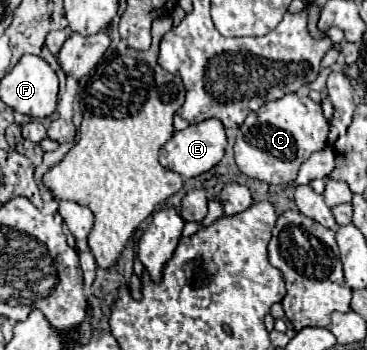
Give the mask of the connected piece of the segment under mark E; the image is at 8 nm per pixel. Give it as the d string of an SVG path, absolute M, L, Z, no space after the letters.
M217 118L203 120L199 124L191 124L181 132L175 132L173 138L161 148L161 160L163 166L181 174L181 178L195 178L207 170L211 170L225 154L227 138L225 138L225 128Z

